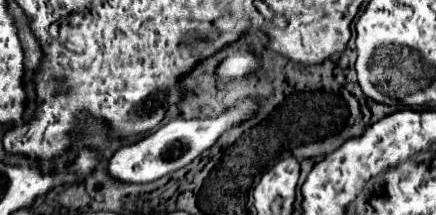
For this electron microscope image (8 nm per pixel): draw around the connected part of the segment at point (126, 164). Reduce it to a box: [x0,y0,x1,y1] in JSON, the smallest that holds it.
[108,98,256,184]

